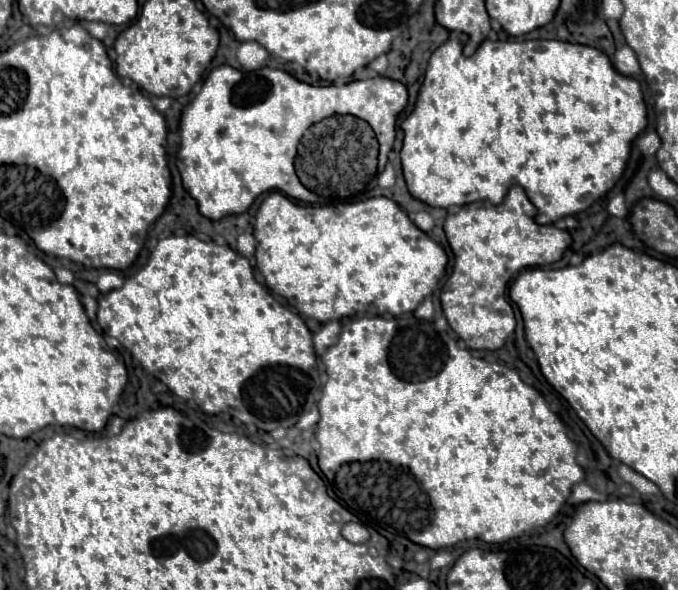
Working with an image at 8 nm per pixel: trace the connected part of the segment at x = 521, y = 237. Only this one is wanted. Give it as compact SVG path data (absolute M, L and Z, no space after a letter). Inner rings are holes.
M514 185L500 205L474 201L444 223L444 233L454 253L454 269L441 293L442 310L448 325L470 349L494 351L504 345L516 327L512 305L506 303L510 279L526 267L556 263L572 243L566 231L552 225L538 225L534 215L536 207L528 201L524 189Z

